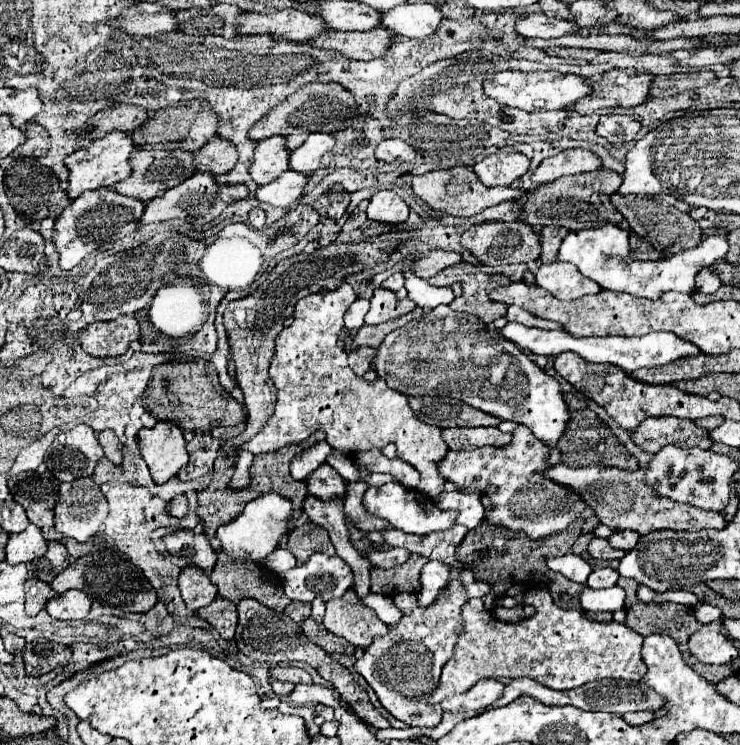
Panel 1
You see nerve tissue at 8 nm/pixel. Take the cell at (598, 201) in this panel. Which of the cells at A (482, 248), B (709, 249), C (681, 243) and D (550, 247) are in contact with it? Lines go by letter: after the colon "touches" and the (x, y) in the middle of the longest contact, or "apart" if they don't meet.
A: touches (527, 224)
B: touches (597, 226)
C: touches (616, 207)
D: touches (555, 226)

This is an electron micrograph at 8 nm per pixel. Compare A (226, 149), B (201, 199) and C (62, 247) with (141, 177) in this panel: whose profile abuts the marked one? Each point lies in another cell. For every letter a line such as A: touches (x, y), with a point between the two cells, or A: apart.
A: touches (193, 162)
B: touches (170, 188)
C: touches (127, 196)

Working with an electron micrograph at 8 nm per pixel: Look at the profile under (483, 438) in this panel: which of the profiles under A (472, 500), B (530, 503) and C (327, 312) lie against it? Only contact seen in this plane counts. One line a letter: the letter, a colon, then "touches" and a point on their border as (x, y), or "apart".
A: apart
B: touches (484, 446)
C: touches (443, 440)

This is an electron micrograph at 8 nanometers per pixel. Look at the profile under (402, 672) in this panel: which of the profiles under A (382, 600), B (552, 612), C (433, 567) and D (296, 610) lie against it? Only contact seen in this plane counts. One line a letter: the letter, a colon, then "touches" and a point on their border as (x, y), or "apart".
A: touches (396, 608)
B: touches (453, 652)
C: touches (434, 599)
D: apart

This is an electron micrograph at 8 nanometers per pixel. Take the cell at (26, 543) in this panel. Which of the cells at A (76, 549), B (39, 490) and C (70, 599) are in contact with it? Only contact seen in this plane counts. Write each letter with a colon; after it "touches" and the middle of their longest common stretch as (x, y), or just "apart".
A: apart
B: touches (40, 530)
C: apart

